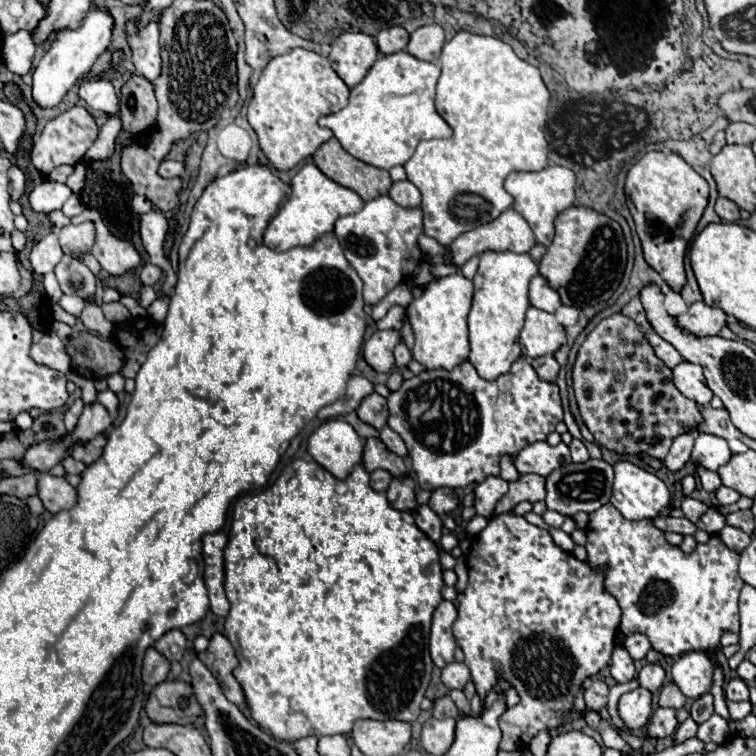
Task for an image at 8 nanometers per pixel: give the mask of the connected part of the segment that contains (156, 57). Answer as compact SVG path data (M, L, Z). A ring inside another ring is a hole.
M150 22L144 30L138 30L136 24L126 24L128 44L132 48L132 58L136 72L154 82L162 70L160 44L158 44L158 24Z

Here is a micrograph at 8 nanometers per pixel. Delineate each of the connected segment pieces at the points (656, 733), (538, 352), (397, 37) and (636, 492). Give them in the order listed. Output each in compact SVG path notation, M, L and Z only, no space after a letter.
M658 708L650 722L648 722L648 738L664 738L676 732L678 722L676 722L676 710L672 708Z
M530 306L520 332L522 354L528 358L538 358L544 354L554 354L562 344L566 344L564 326L554 318L554 314Z
M392 26L392 28L386 28L386 30L380 30L378 36L376 36L376 44L378 44L378 50L380 54L394 54L394 52L400 52L400 50L406 50L406 44L408 44L408 32L400 26Z
M620 460L614 464L612 506L628 520L656 518L666 506L670 506L670 492L666 484L648 470Z

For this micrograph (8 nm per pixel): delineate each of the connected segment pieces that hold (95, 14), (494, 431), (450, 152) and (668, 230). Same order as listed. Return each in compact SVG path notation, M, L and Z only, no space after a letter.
M90 8L90 12L84 16L82 24L78 28L64 28L56 34L56 40L52 42L50 50L42 56L40 64L36 66L32 78L32 96L42 108L52 108L60 104L64 94L84 76L90 72L96 58L108 50L114 30L114 18L108 10Z
M524 356L512 364L508 374L502 374L494 382L480 378L470 362L462 362L454 370L424 370L410 380L404 380L400 390L392 392L386 400L390 410L388 426L404 440L412 460L412 472L422 490L436 490L440 486L464 488L480 484L486 476L498 476L502 454L516 456L522 448L538 440L546 440L548 434L554 432L556 424L562 422L558 386L540 380Z
M458 32L450 42L444 44L440 68L442 76L436 86L436 112L450 122L454 134L444 140L428 140L428 148L416 148L414 156L404 164L404 168L408 180L422 194L424 234L436 238L446 248L462 232L492 222L512 206L514 200L502 186L510 172L538 172L546 168L548 142L544 128L550 96L538 68L520 60L508 44L492 36Z
M648 152L626 174L628 210L634 218L646 262L674 288L686 284L684 254L708 204L706 180L674 152Z

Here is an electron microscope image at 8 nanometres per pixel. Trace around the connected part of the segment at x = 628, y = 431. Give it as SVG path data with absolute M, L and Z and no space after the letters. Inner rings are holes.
M612 314L610 318L604 318L582 342L572 368L572 388L580 416L594 440L616 454L630 454L636 458L640 458L640 454L648 454L650 458L662 462L670 450L670 444L674 442L674 436L680 436L686 432L686 428L698 428L704 422L698 404L686 400L674 388L670 376L672 370L656 358L652 346L646 342L634 320L626 318L624 314Z

